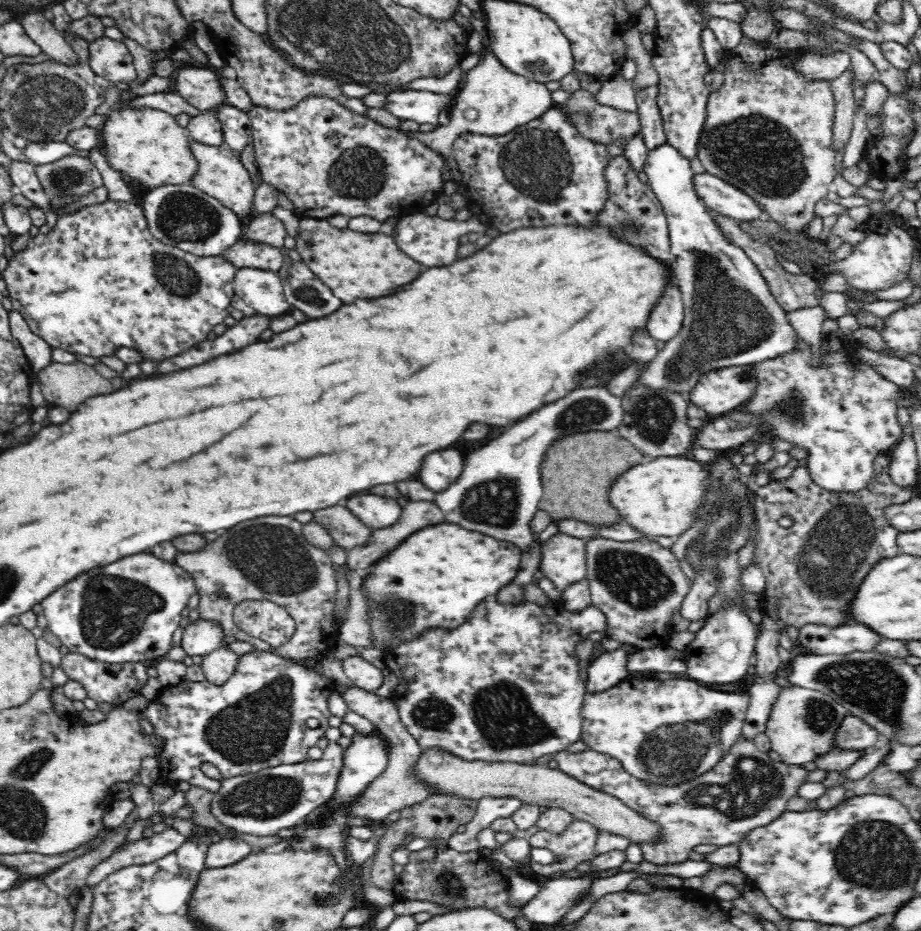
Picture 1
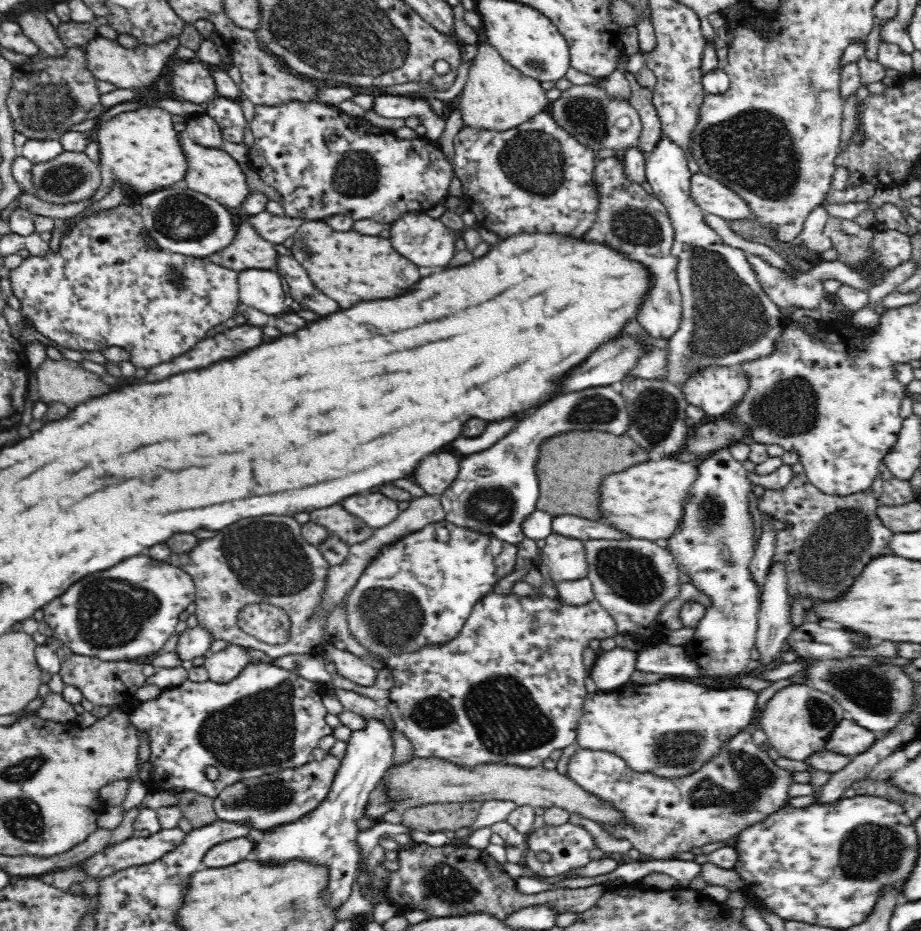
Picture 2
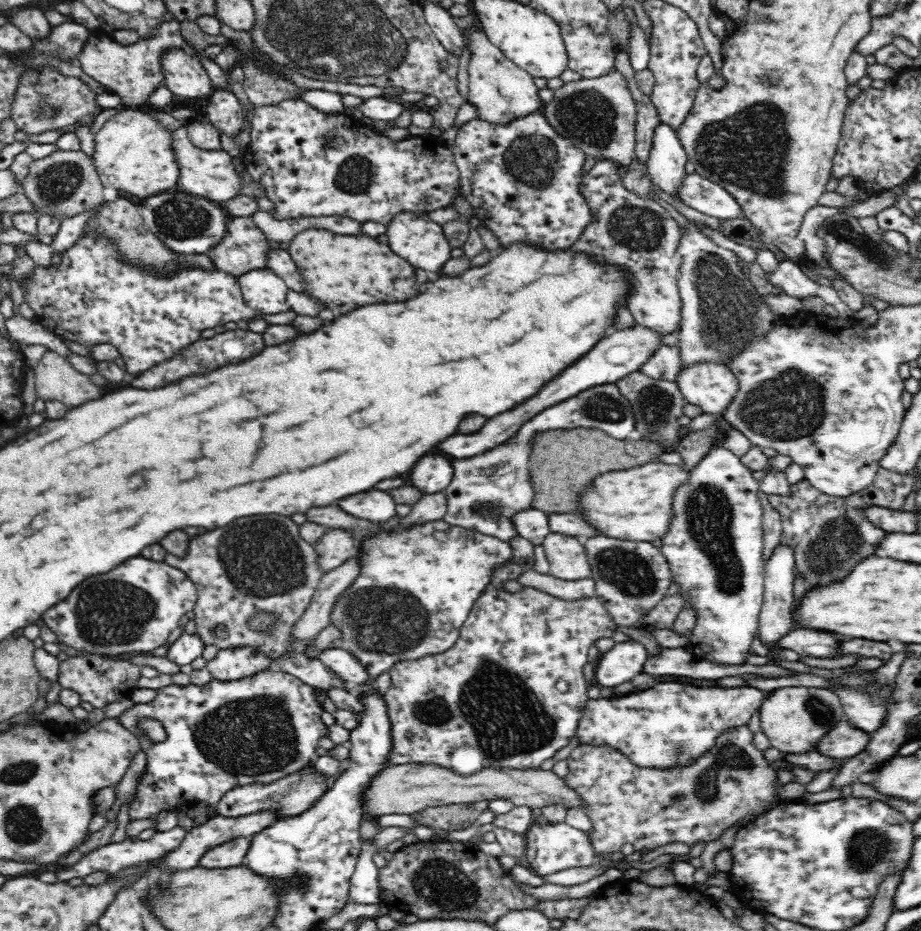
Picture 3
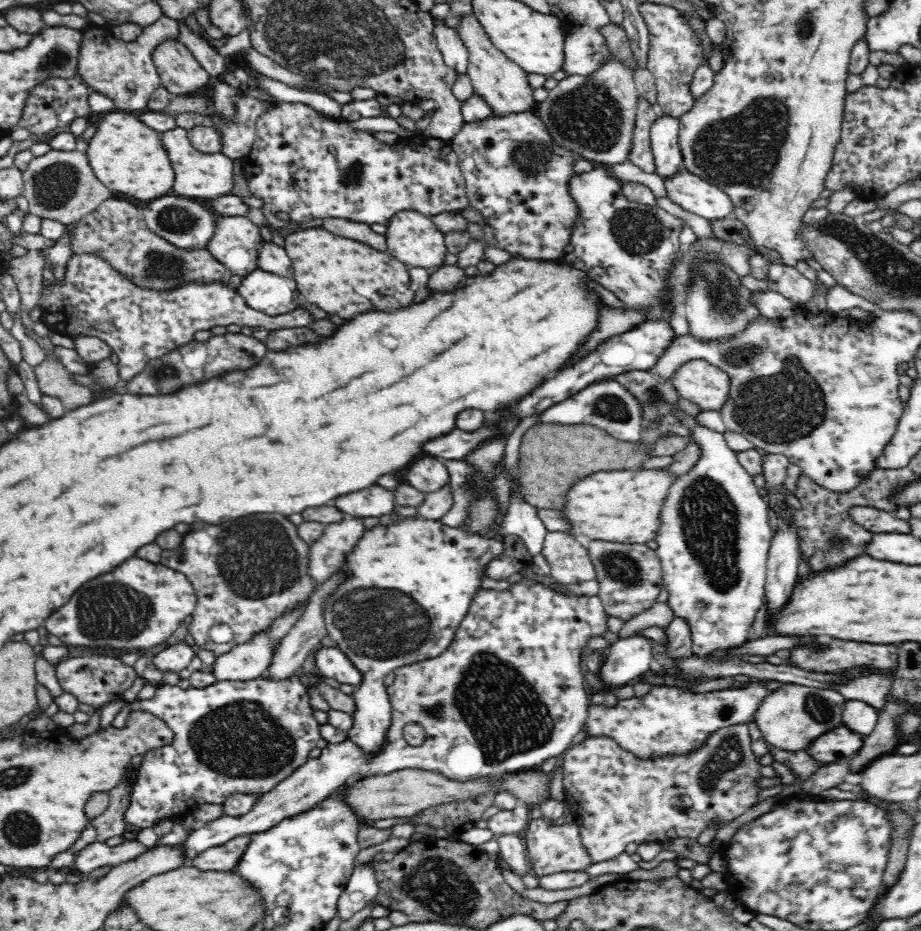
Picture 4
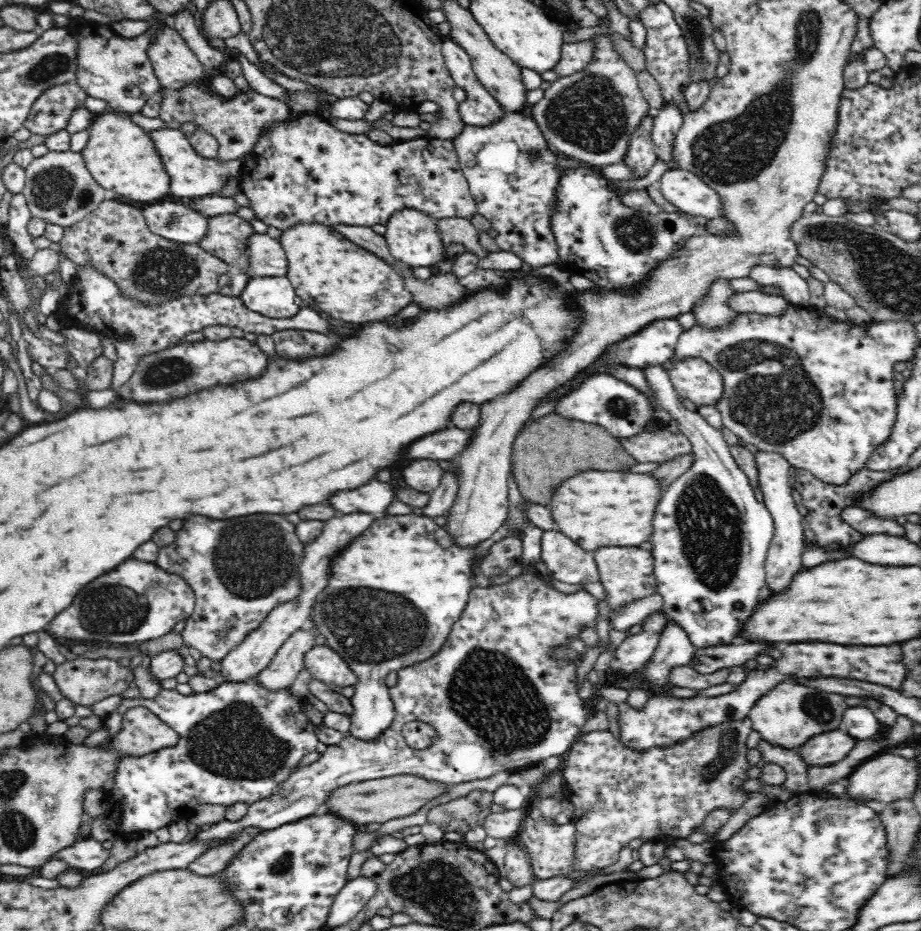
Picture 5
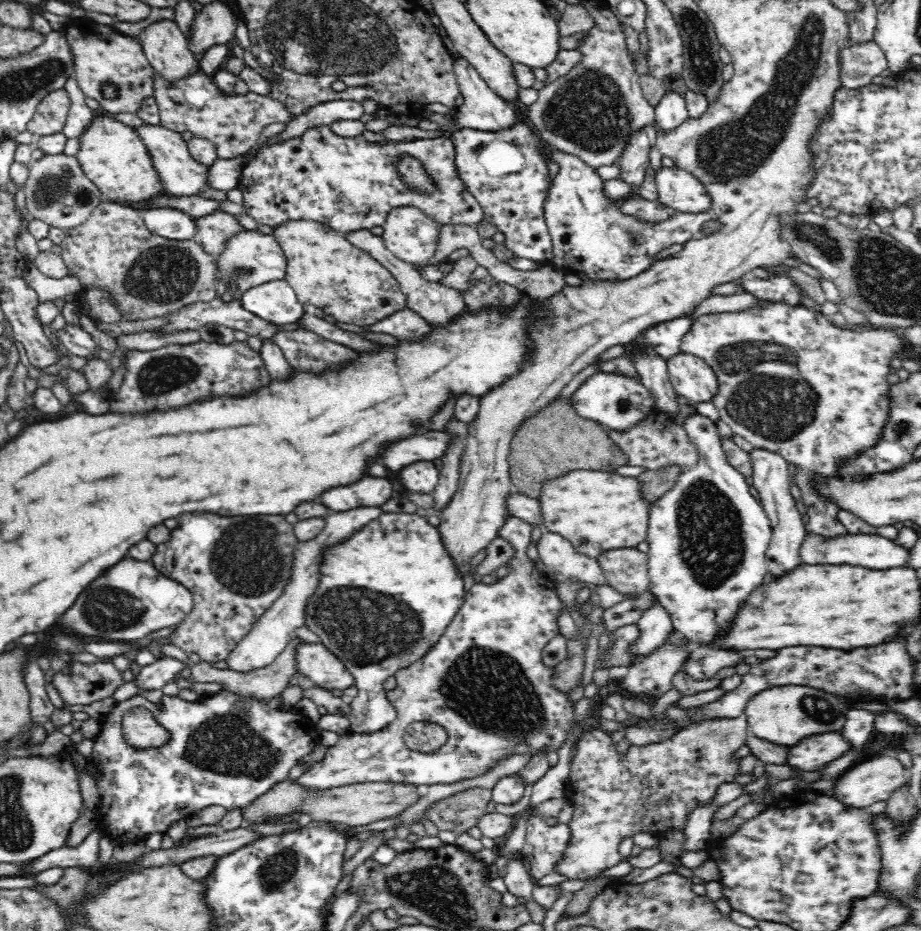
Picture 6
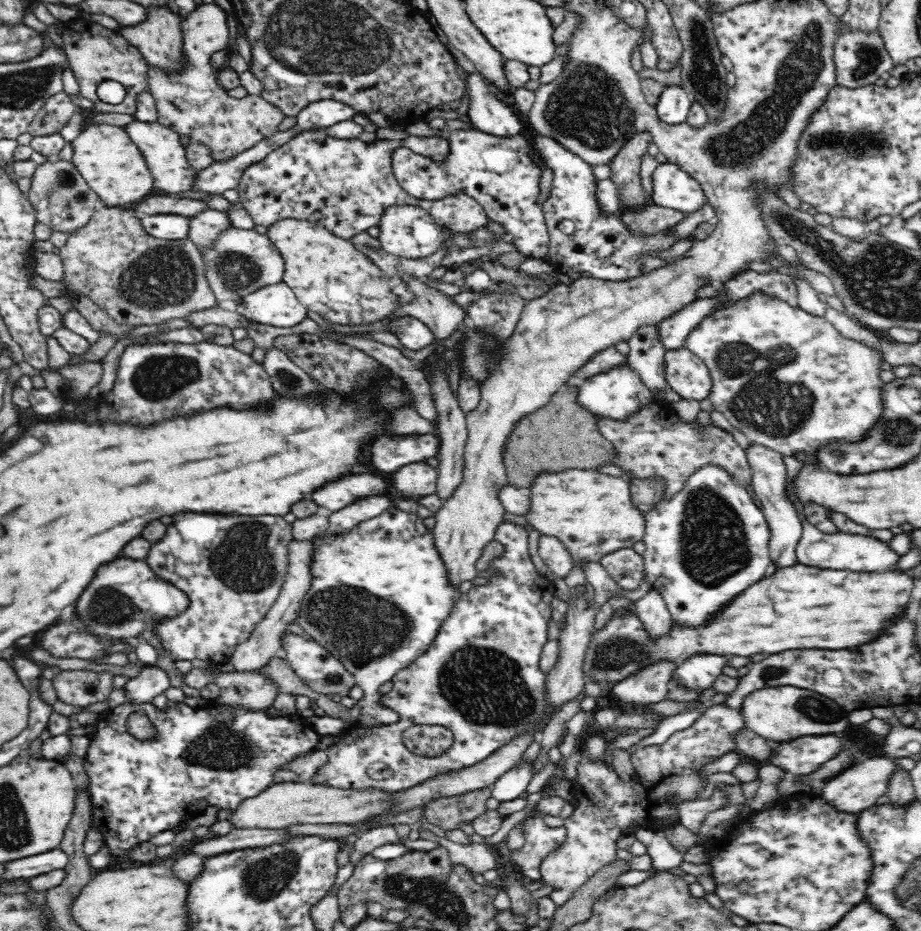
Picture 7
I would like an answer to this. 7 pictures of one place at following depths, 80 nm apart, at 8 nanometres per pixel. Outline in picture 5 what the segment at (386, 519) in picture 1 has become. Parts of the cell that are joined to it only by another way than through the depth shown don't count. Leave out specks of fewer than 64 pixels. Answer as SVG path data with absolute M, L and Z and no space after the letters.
M370 480L366 486L348 492L336 492L328 502L336 510L350 514L350 512L384 512L388 504L394 500L395 491L388 482Z

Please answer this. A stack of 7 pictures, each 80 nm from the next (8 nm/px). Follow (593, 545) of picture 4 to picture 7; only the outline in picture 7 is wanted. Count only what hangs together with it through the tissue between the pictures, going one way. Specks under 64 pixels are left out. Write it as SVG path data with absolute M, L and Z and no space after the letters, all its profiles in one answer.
M632 547L603 556L600 564L624 591L638 588L645 572L643 555L636 553Z

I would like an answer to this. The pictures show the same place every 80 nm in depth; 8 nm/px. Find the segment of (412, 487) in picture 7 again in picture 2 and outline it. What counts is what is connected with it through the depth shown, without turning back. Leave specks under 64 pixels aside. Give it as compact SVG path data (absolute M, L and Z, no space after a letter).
M430 454L416 468L414 480L427 495L440 496L454 482L459 460L454 454Z

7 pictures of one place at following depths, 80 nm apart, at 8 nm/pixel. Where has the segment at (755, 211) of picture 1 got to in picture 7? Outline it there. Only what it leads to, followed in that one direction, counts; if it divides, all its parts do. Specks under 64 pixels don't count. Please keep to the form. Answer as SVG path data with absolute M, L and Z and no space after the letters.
M668 160L658 163L651 180L650 200L658 206L688 213L708 201L700 183Z

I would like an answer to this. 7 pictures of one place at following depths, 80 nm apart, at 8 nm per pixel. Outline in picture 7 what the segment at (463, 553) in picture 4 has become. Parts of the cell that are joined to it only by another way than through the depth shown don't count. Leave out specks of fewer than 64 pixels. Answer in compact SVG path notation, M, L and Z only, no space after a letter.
M395 506L390 507L384 511L384 514L379 514L376 518L370 518L366 522L360 522L356 524L352 530L348 532L342 532L342 534L336 534L336 536L318 536L314 540L314 554L312 554L312 566L310 566L310 574L312 574L312 586L310 590L306 592L306 596L301 598L298 602L298 612L296 612L296 618L294 622L299 624L305 634L308 634L312 640L322 645L328 652L331 652L340 662L354 675L356 686L360 686L364 690L364 697L358 701L358 704L354 708L350 709L351 720L353 725L374 726L376 724L389 724L394 723L400 718L400 715L392 709L382 707L380 703L380 692L378 687L382 686L384 682L388 682L395 676L399 670L410 666L416 658L418 658L425 650L428 650L428 646L432 644L432 640L436 638L442 622L446 620L450 610L452 610L452 604L455 602L454 596L456 596L456 590L450 586L448 582L448 574L436 547L434 546L434 537L432 537L431 530L427 530L422 523L422 518L418 517L416 513L408 513L398 509Z

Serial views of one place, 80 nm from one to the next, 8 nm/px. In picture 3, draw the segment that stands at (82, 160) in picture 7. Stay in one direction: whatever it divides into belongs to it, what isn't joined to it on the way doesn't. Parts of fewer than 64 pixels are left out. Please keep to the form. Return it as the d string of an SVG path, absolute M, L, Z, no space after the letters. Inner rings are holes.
M142 108L125 109L114 114L94 135L94 150L91 154L94 168L104 187L130 192L142 200L176 187L180 174L170 142L171 132L162 129L150 113L151 110ZM120 126L128 126L130 130L120 130Z

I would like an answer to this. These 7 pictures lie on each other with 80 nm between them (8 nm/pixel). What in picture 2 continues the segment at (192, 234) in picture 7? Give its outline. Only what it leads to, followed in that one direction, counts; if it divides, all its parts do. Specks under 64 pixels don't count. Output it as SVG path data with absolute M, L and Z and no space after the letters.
M237 217L234 240L206 258L237 273L248 269L276 271L279 251L280 248L254 230L248 218Z

